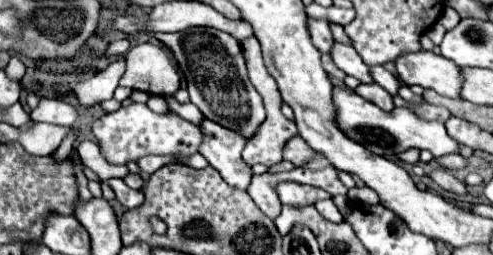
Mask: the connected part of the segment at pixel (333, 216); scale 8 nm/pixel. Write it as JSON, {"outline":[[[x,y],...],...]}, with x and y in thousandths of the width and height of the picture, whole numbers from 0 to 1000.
{"outline":[[[673,780],[643,788],[643,804],[639,804],[639,812],[643,812],[647,827],[657,831],[659,859],[675,875],[696,871],[696,847]]]}

